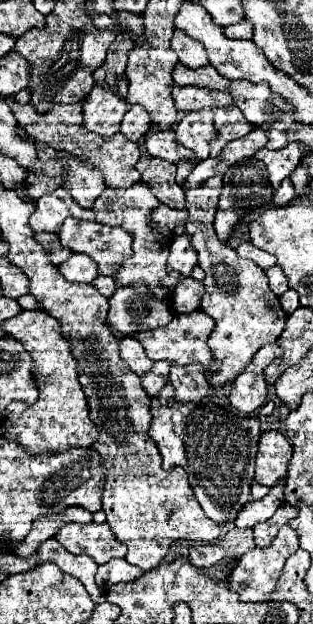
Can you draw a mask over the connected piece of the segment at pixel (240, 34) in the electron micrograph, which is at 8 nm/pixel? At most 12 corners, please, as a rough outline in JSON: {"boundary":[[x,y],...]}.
{"boundary":[[250,21],[224,27],[230,39],[252,39]]}

